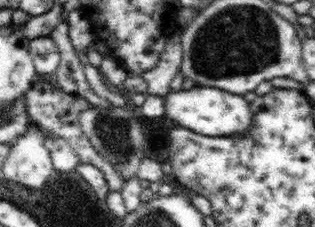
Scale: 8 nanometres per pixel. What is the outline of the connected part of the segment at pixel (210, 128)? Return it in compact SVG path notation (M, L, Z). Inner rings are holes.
M194 87L189 91L170 92L166 97L165 115L176 124L210 137L244 137L251 130L251 104L240 95L216 87Z

